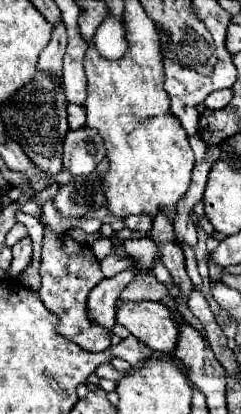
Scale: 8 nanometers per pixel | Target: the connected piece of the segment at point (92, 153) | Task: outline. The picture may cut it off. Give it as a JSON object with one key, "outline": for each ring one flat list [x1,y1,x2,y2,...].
{"outline":[[81,127,69,131,63,147,63,169,71,175,89,175,107,157,103,137,97,129]]}

